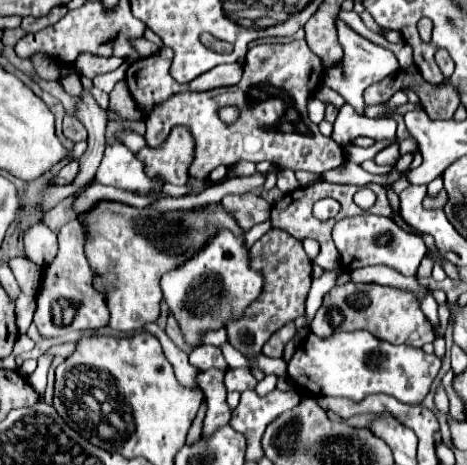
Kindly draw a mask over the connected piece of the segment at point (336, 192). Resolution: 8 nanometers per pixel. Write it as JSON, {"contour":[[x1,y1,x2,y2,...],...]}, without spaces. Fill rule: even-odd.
{"contour":[[319,181,319,183,315,183,315,185,311,185,311,187,303,187,303,189,299,187,299,189,295,189,293,193,283,195,283,197,273,205,273,227,279,227,279,229,287,231,289,235,293,235,293,237,299,239,299,241,303,241,303,239,307,239,307,237,313,237,313,239,319,243,319,247,321,247,321,251,319,251,315,263,321,265,325,271,339,269,339,267,341,267,341,259,339,259,339,251,337,251,333,239,331,239,331,229,333,229,333,223,339,221,339,219,343,219,343,217,351,217,351,215,361,215,361,213,365,213,365,211,361,211,357,205,353,205,353,193,355,193,355,191,357,191,357,185,331,185,331,183,327,183,327,181],[321,197,333,197,335,201,341,203,341,211,337,213,337,217,331,219,331,221,325,221,325,223,321,223,319,219,315,219,315,217,311,215,313,203,319,201]]}

